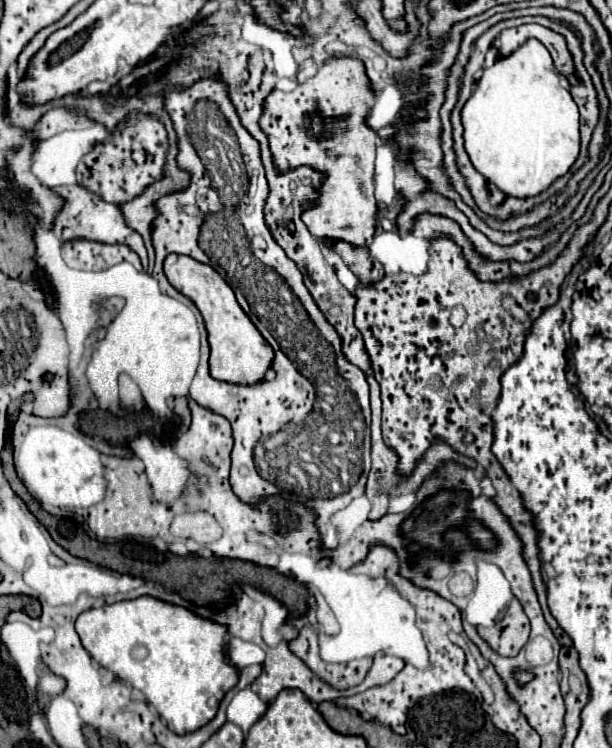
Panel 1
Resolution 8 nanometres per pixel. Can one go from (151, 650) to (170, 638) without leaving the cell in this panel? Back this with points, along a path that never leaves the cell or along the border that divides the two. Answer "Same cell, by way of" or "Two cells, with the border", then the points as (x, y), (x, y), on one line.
Same cell, by way of (153, 644)

